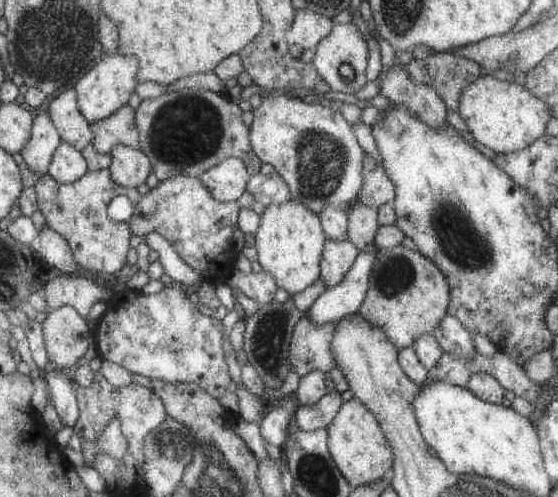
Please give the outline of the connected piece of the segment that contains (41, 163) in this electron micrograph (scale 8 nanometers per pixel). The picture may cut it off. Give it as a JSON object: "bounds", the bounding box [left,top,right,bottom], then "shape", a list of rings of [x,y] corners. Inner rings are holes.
{"bounds":[20,112,62,175],"shape":[[[46,112],[40,113],[34,117],[33,136],[20,154],[31,171],[46,175],[49,173],[50,162],[60,142],[62,142],[60,133],[54,127],[50,115]]]}

